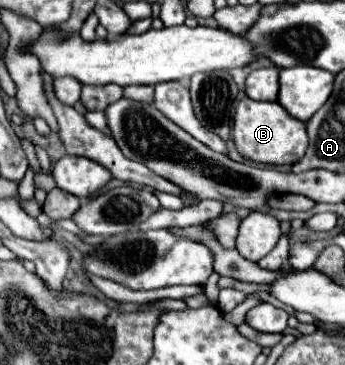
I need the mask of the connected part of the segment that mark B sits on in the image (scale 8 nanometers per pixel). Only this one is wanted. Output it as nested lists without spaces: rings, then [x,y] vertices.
[[[243,97],[235,111],[233,123],[233,139],[237,151],[251,161],[265,165],[293,165],[307,151],[307,133],[305,123],[293,119],[277,101],[253,101]]]

